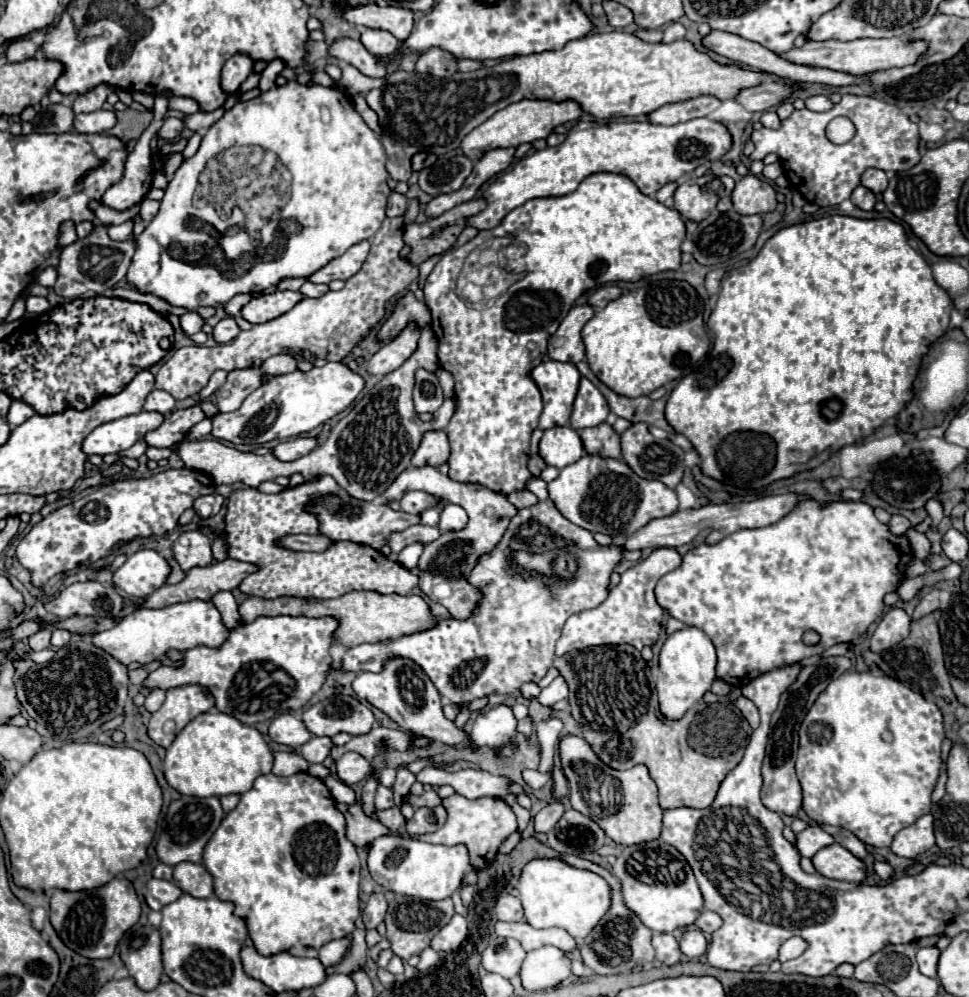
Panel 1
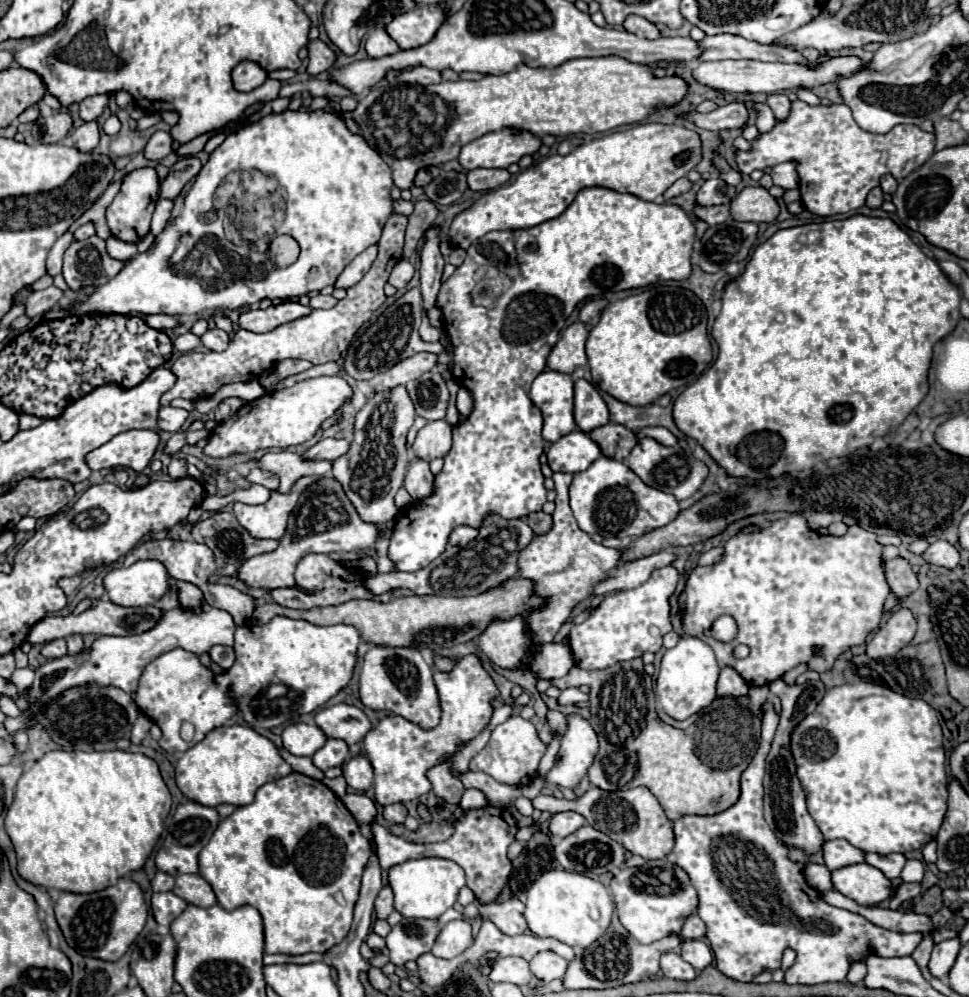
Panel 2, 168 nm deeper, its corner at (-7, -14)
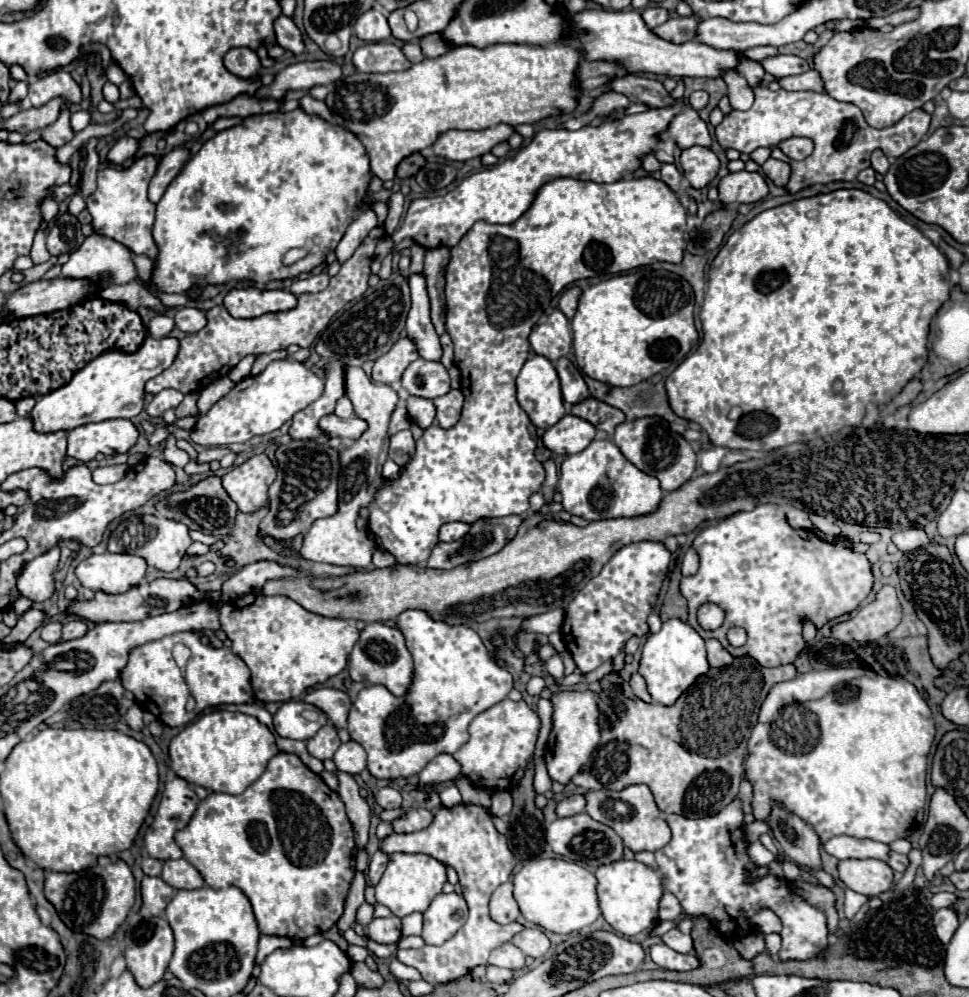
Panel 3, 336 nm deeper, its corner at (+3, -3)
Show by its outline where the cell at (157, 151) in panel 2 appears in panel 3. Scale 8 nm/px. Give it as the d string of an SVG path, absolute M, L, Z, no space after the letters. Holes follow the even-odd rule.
M124 136L120 138L114 148L108 152L108 160L114 162L114 164L122 164L126 158L132 158L140 148L140 142L136 138L130 138L130 136Z

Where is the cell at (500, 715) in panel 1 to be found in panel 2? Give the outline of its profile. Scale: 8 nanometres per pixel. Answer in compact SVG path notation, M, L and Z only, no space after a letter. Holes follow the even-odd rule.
M512 715L508 721L492 729L486 747L470 761L470 771L484 771L496 781L506 785L526 785L536 777L538 763L544 751L546 751L546 743L540 741L532 721L526 721L520 715Z

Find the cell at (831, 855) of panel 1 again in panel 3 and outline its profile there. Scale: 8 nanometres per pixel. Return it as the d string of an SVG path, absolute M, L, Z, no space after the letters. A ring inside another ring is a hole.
M840 860L838 878L842 884L858 894L878 896L880 892L890 890L894 874L892 868L882 860Z

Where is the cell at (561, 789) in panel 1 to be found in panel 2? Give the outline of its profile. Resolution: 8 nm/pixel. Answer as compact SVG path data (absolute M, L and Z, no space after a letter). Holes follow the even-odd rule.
M578 713L566 715L566 733L556 757L556 765L546 775L548 783L556 787L574 789L598 753L598 735L590 727L590 721Z

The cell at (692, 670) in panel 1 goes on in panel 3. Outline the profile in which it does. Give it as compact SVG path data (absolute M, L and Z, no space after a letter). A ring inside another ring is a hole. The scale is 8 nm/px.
M666 620L658 634L648 634L646 644L642 646L642 660L640 660L640 674L648 684L648 692L654 702L672 706L692 684L698 676L708 672L706 660L706 646L698 632L682 620Z

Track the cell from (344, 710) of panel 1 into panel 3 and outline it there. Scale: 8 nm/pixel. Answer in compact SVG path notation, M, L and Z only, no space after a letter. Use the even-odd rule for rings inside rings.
M316 688L304 696L304 702L320 708L334 724L334 728L346 728L346 716L352 706L346 692L334 688Z

